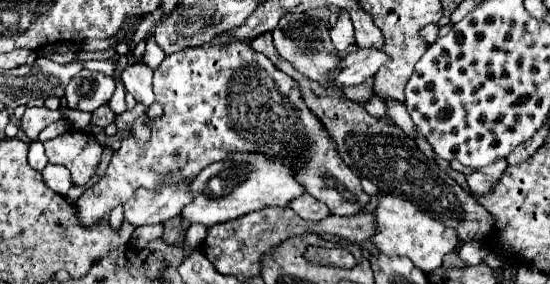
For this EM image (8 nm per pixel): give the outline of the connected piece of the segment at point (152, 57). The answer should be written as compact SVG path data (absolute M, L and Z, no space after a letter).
M147 35L147 37L145 37L145 55L143 55L143 61L145 61L147 65L151 65L151 69L157 69L163 59L165 59L165 53L163 53L163 49L159 49L159 45L155 43L155 37L153 37L153 35Z

